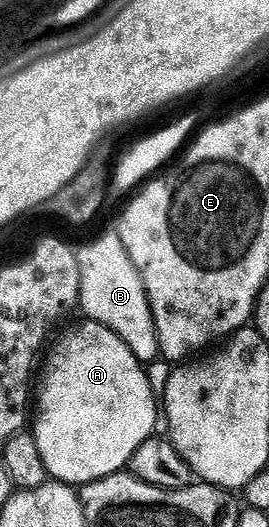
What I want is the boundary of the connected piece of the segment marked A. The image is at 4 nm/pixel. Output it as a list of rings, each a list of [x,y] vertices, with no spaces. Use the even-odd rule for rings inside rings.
[[[83,319],[82,324],[78,324],[75,328],[70,328],[58,341],[54,344],[54,349],[50,353],[47,351],[44,356],[44,364],[46,360],[46,369],[42,372],[42,393],[37,393],[36,408],[38,404],[38,417],[33,417],[32,431],[36,438],[36,446],[40,446],[40,454],[44,457],[44,466],[48,470],[48,474],[55,481],[71,486],[81,486],[91,484],[100,478],[108,478],[115,476],[116,473],[123,471],[129,465],[132,454],[136,454],[136,450],[140,450],[140,446],[145,440],[149,440],[155,435],[154,428],[160,424],[160,400],[154,397],[154,388],[150,385],[150,380],[146,377],[147,369],[141,360],[137,360],[132,354],[132,350],[128,350],[128,346],[124,346],[124,342],[120,342],[120,338],[116,334],[112,334],[112,330],[105,328],[103,324],[98,324],[95,320]]]

